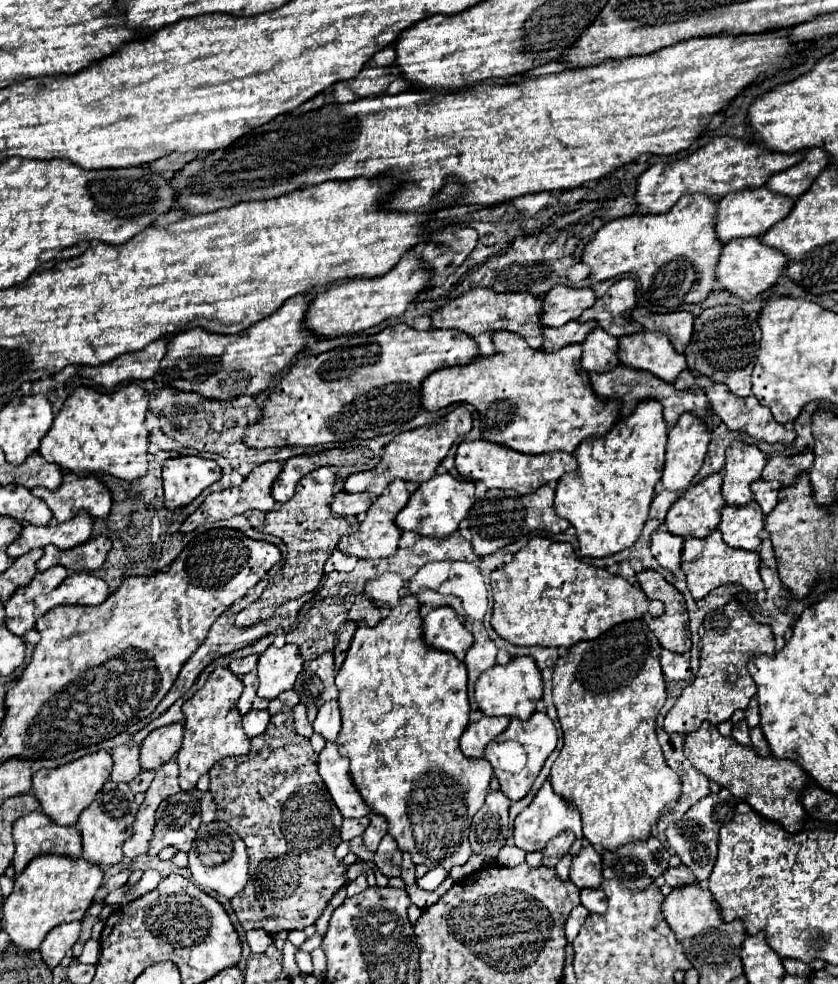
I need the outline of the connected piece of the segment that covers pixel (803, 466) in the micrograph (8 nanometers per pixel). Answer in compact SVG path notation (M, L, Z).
M807 449L799 455L775 453L767 457L763 469L763 481L777 481L781 485L793 485L801 473L807 473L813 467L813 453Z

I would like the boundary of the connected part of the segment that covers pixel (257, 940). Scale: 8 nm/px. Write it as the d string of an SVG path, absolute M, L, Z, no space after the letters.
M265 931L247 933L247 941L251 941L251 953L263 953L271 943L271 937Z

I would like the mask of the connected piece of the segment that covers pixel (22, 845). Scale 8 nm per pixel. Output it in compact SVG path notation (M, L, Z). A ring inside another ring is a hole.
M33 811L21 819L15 821L13 825L13 839L15 839L15 857L13 857L13 867L15 875L21 875L21 871L27 867L27 863L39 855L63 855L69 859L81 857L81 841L79 841L79 829L75 825L71 827L61 827L53 823L45 813Z

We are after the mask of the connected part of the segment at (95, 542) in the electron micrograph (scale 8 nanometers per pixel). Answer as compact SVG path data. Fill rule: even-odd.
M105 535L89 539L87 543L73 549L57 549L55 545L45 547L45 555L37 561L37 571L47 571L49 567L63 565L71 571L93 571L99 569L111 549L111 541Z

